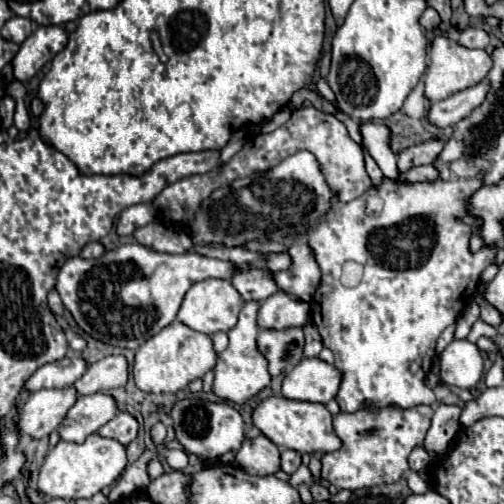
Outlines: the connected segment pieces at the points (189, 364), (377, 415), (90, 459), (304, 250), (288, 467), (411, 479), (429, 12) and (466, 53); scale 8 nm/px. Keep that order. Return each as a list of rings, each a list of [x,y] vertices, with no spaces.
[[[173,321],[141,345],[141,349],[135,355],[133,379],[141,391],[175,393],[177,389],[185,389],[191,381],[203,377],[209,369],[215,367],[215,361],[217,353],[213,349],[213,341],[209,335],[189,329],[181,321]]]
[[[365,403],[361,409],[347,413],[339,411],[333,417],[333,431],[341,439],[341,449],[321,455],[321,477],[325,477],[337,489],[363,489],[375,485],[397,483],[405,471],[409,471],[409,453],[423,445],[425,433],[431,425],[433,407],[415,405],[401,409],[395,405],[375,409],[375,405]]]
[[[93,433],[81,445],[59,441],[53,449],[49,449],[45,463],[39,471],[39,491],[49,497],[61,497],[61,499],[81,499],[81,497],[89,499],[101,489],[113,485],[123,473],[125,465],[127,465],[125,447],[115,439],[107,439]]]
[[[307,243],[291,245],[289,255],[291,255],[291,267],[287,271],[273,273],[273,277],[279,289],[283,289],[285,293],[295,295],[303,301],[311,301],[321,281],[321,271],[315,261],[313,249]]]
[[[285,449],[281,453],[281,469],[285,473],[295,473],[295,469],[301,465],[301,453],[295,449]]]
[[[415,471],[407,477],[407,483],[409,483],[413,493],[427,493],[427,491],[431,491],[431,485],[427,481],[423,481]]]
[[[427,7],[427,9],[425,9],[425,13],[421,15],[419,23],[421,23],[425,29],[433,31],[433,29],[439,29],[439,25],[441,25],[441,17],[439,17],[439,13],[437,13],[435,9]]]
[[[437,35],[431,43],[431,65],[427,67],[427,79],[425,79],[425,97],[435,103],[441,99],[447,99],[449,95],[463,91],[467,87],[473,87],[485,79],[489,73],[493,61],[487,51],[483,49],[467,49],[459,45],[455,39],[447,35]]]

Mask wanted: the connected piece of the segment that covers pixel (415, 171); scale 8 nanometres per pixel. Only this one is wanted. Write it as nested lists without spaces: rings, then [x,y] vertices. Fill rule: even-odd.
[[[419,165],[419,167],[411,167],[407,171],[399,171],[399,179],[401,181],[435,181],[437,179],[437,169],[431,165]]]

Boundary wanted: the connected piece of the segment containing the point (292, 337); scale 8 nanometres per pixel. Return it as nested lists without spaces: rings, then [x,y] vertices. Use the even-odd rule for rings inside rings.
[[[303,329],[289,331],[259,331],[257,351],[265,355],[269,363],[269,373],[275,377],[283,371],[291,371],[303,359]]]

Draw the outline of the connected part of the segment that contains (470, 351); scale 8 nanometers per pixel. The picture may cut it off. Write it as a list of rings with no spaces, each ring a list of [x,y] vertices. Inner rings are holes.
[[[467,339],[451,341],[441,353],[441,379],[449,387],[473,389],[483,375],[483,357]]]

